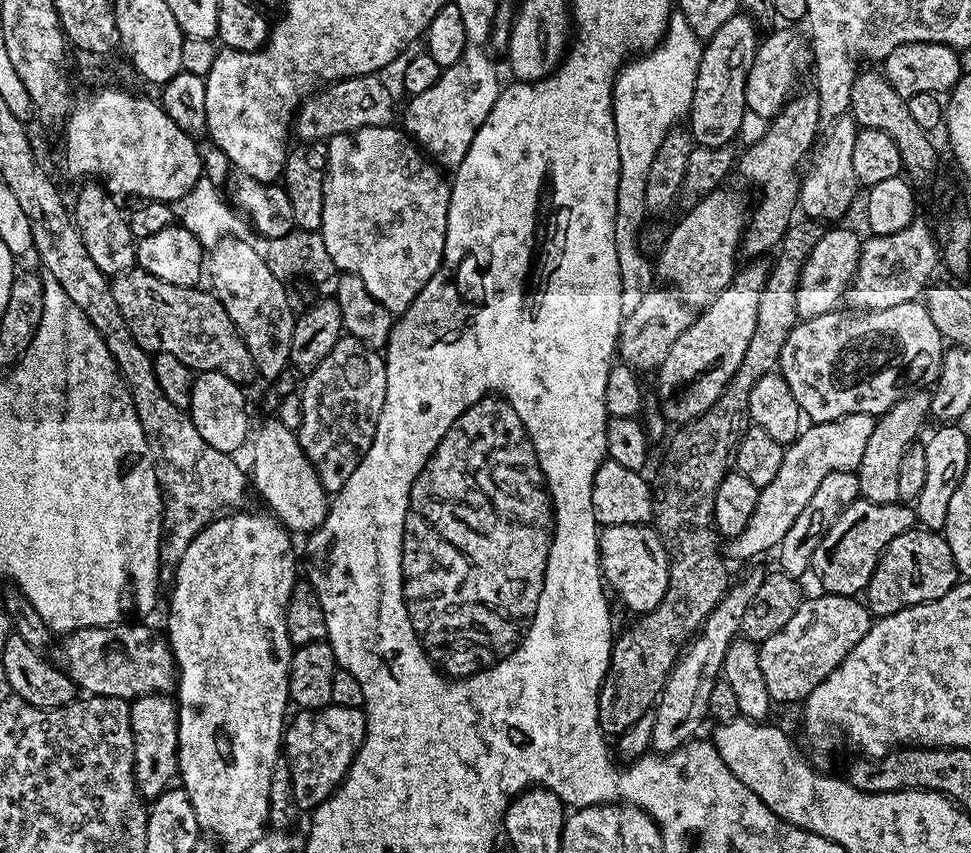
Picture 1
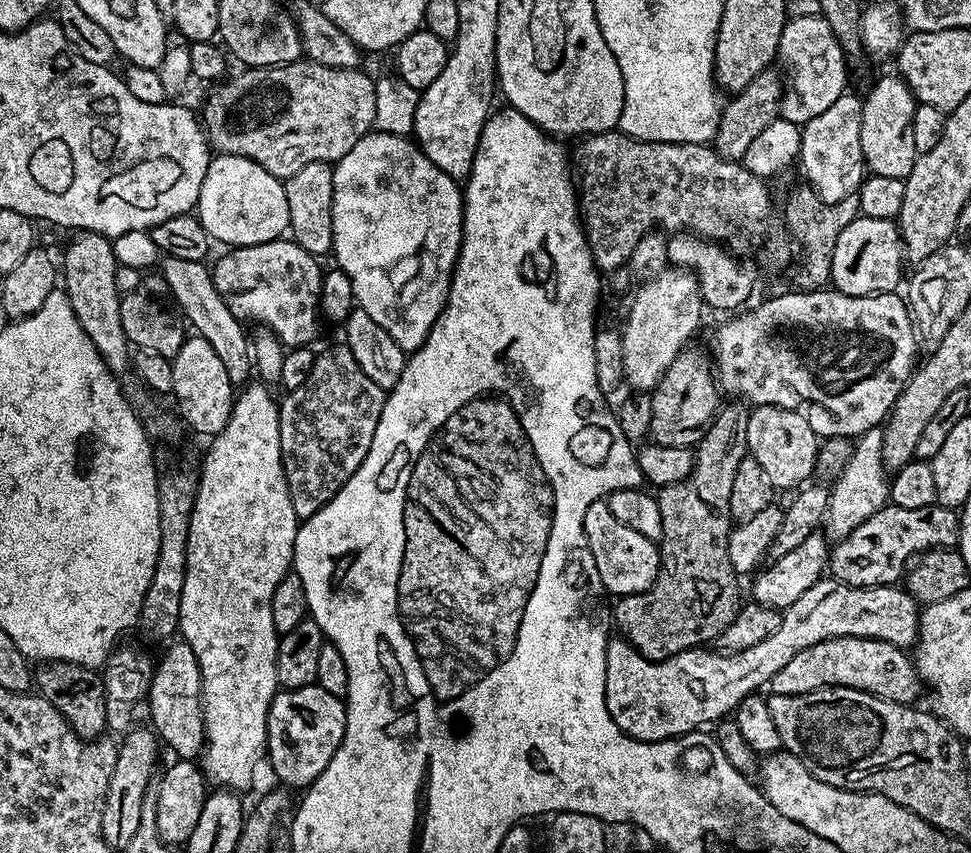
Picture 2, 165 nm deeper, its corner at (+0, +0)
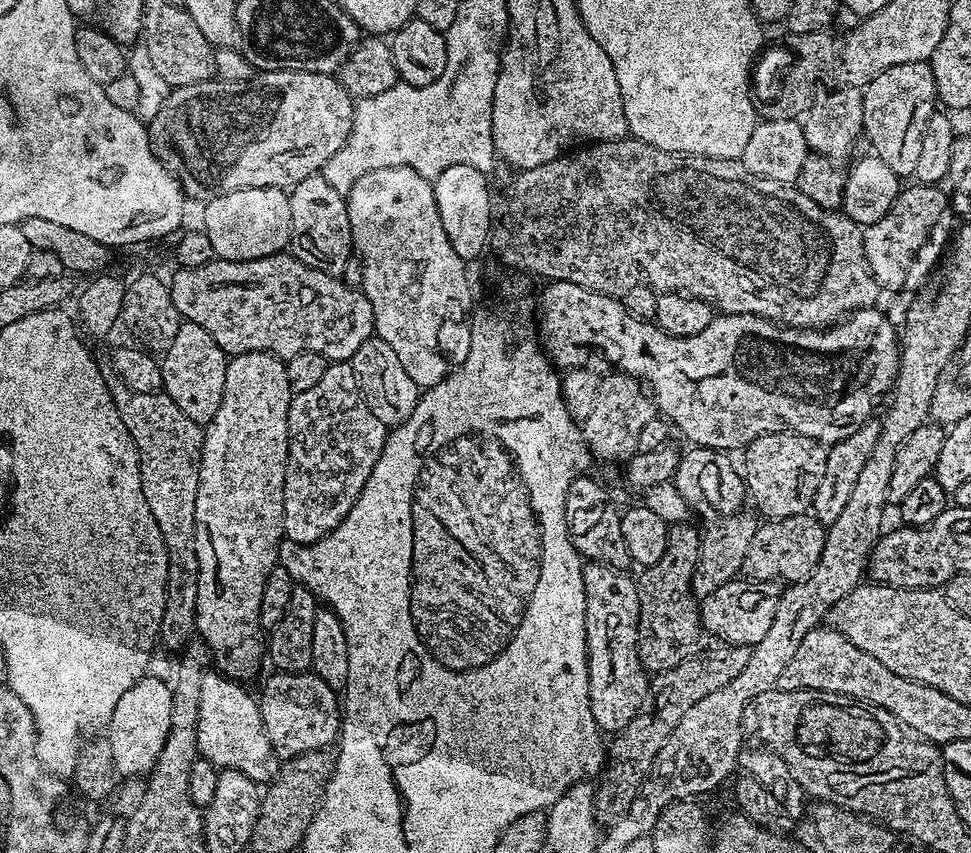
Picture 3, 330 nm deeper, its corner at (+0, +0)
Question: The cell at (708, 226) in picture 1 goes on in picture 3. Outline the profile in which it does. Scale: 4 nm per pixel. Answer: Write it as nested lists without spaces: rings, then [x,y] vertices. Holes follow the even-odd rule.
[[[612,370],[608,377],[605,375],[601,379],[590,416],[582,422],[584,440],[597,457],[605,456],[608,460],[627,462],[638,451],[636,444],[628,442],[633,440],[637,443],[642,426],[646,426],[646,422],[652,419],[654,419],[654,401],[646,391],[645,385],[626,372]]]

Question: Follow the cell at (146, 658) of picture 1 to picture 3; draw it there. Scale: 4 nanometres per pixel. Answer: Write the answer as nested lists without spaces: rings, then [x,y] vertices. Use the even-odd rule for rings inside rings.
[[[221,672],[204,673],[202,691],[198,694],[196,751],[217,769],[242,770],[246,778],[267,786],[280,773],[282,760],[274,746],[270,746],[257,697],[253,693],[252,697],[244,688],[247,687],[241,681],[223,676]]]

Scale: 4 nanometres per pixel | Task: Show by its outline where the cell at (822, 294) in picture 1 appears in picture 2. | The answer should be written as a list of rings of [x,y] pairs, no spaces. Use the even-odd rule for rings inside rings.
[[[857,215],[854,222],[850,222],[850,226],[846,226],[846,230],[842,230],[842,234],[838,234],[838,242],[834,246],[834,254],[832,255],[832,274],[830,284],[833,289],[847,296],[873,296],[875,292],[896,292],[900,284],[900,271],[906,265],[906,257],[904,255],[904,242],[900,239],[900,230],[896,220],[883,220],[882,218],[870,218],[869,216]]]

